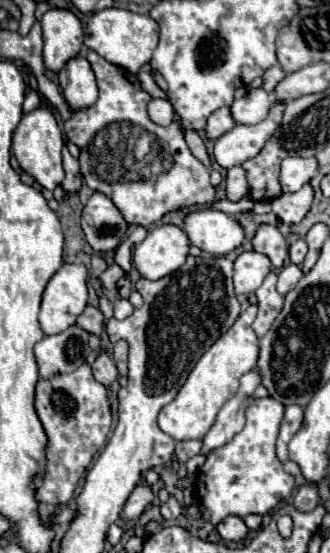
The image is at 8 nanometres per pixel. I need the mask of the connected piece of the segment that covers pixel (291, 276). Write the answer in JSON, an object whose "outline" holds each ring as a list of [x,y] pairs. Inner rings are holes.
{"outline":[[[293,263],[285,265],[285,267],[279,271],[277,291],[279,291],[281,295],[285,295],[287,291],[291,291],[291,287],[295,287],[295,283],[297,283],[301,277],[303,277],[303,273],[301,273],[299,265],[293,265]]]}

